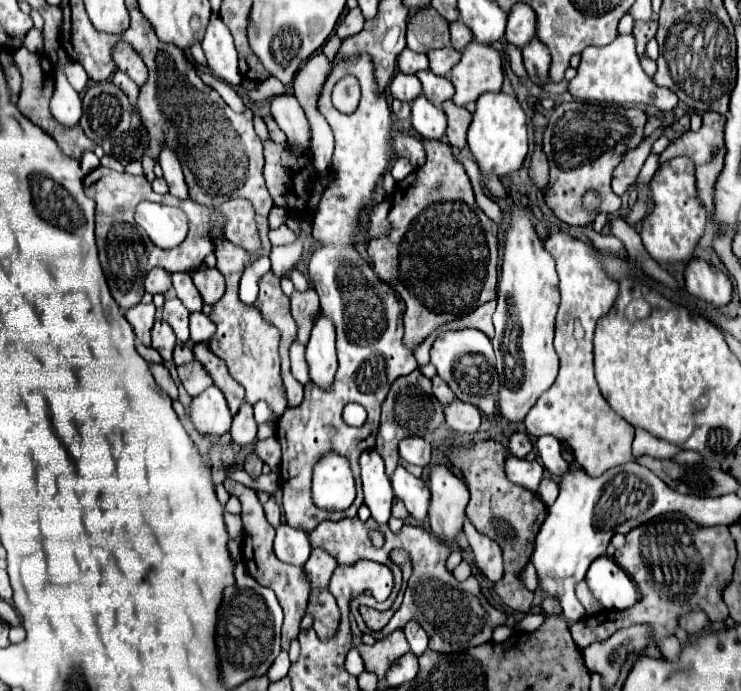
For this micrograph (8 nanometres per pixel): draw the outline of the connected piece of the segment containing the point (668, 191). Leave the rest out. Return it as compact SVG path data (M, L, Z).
M676 157L660 167L650 181L652 211L642 219L642 241L646 251L660 263L680 263L694 257L696 245L708 229L708 215L696 197L694 163L688 157Z

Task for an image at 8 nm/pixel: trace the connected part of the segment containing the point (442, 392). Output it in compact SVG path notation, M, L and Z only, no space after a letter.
M436 375L432 377L432 389L434 389L434 397L438 397L438 401L442 401L442 405L448 405L452 403L454 399L454 393L450 391L450 387Z

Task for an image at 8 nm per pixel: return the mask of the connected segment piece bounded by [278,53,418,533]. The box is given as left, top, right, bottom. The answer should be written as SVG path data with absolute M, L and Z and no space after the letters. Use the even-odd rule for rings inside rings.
M362 53L358 57L342 59L334 63L332 73L318 99L318 111L330 123L336 139L332 157L332 185L324 191L320 205L312 221L312 237L322 241L322 245L310 257L310 279L320 297L320 309L334 321L336 327L336 349L338 349L338 371L334 385L330 389L318 389L312 381L304 385L304 401L298 407L286 409L278 421L278 433L282 433L282 507L286 521L310 533L321 521L339 521L345 517L355 517L364 503L362 481L358 457L368 449L368 439L372 431L378 431L380 405L394 383L394 379L412 373L418 363L410 349L404 347L404 327L402 327L402 301L396 291L380 281L372 267L360 257L354 247L354 237L360 227L360 213L364 207L374 203L376 187L388 173L392 161L392 111L386 103L384 93L378 91L374 77L374 65L370 55ZM344 75L356 75L362 87L362 99L352 115L336 111L330 101L332 87ZM358 401L366 407L368 419L362 427L350 427L342 419L342 411L348 403ZM336 451L346 457L356 483L356 499L346 511L333 514L312 503L312 469L322 455Z

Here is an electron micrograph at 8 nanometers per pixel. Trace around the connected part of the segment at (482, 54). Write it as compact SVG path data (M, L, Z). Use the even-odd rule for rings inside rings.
M478 41L468 43L462 49L460 63L450 71L450 81L456 89L452 101L458 107L476 101L486 91L500 91L504 73L498 49Z

